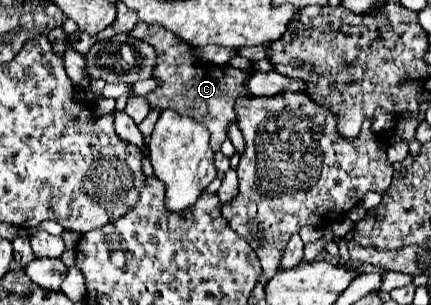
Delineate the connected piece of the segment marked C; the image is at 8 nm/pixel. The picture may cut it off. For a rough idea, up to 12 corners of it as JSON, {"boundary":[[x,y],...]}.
{"boundary":[[157,25],[129,35],[157,49],[147,95],[199,121],[211,149],[227,139],[247,71],[197,61]]}

